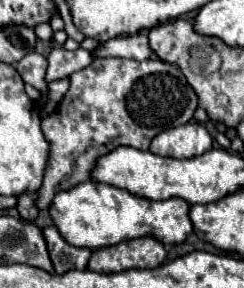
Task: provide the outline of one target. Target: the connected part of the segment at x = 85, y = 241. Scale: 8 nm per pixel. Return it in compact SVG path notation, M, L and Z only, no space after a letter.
M83 182L67 192L59 192L49 208L51 218L61 232L61 236L79 248L105 248L125 240L155 236L161 244L181 244L193 234L193 224L189 220L191 204L183 198L169 200L147 200L143 196L135 196L123 188L115 188L103 182Z

